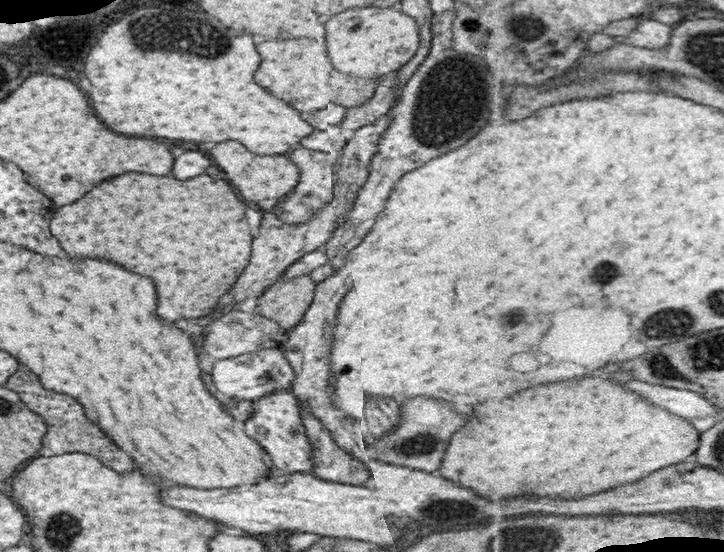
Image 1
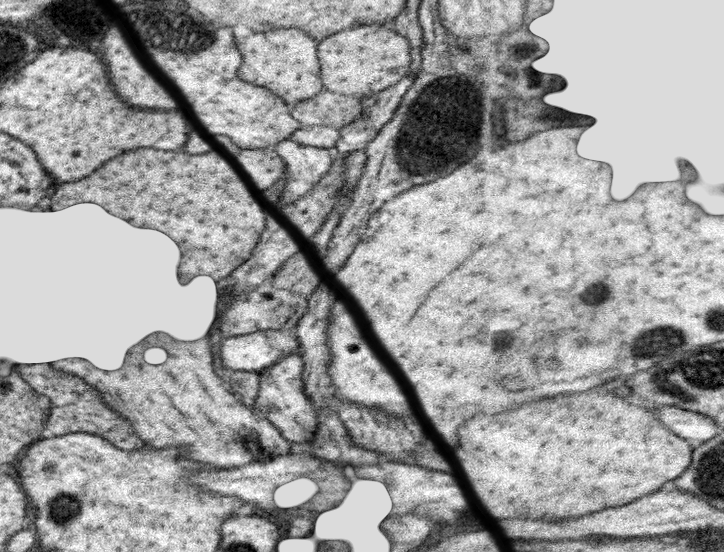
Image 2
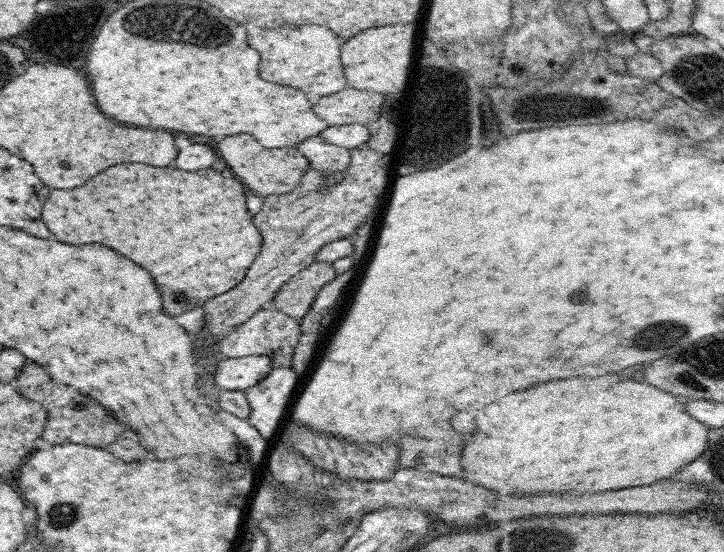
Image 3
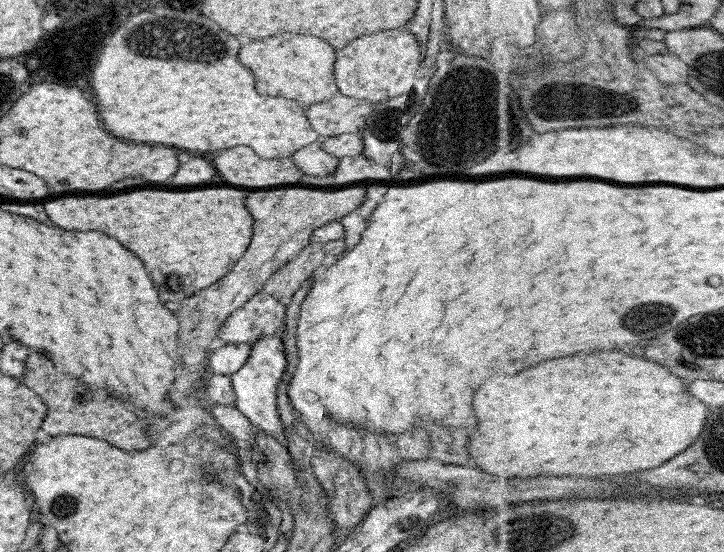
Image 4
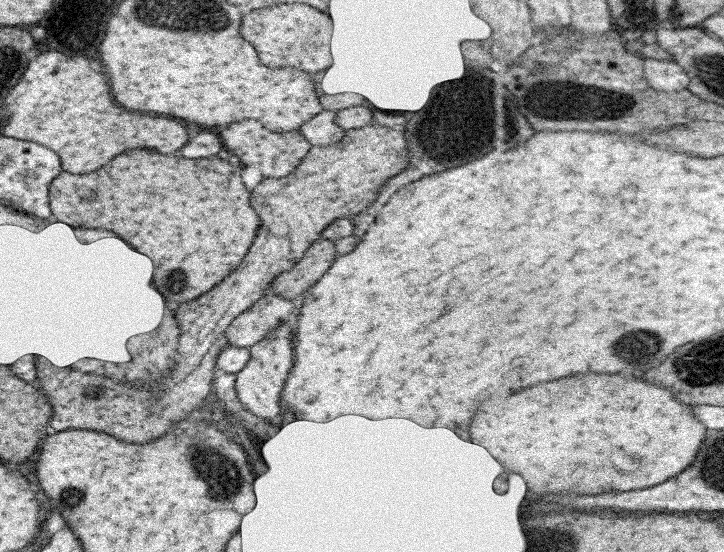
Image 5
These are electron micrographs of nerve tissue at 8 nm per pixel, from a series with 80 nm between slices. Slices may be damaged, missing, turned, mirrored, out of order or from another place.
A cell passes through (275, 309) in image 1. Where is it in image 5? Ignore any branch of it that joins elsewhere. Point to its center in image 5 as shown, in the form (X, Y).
(317, 260)

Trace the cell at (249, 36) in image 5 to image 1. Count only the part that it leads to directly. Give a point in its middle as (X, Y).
(298, 71)

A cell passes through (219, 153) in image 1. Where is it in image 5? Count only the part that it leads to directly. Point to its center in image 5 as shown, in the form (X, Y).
(275, 154)

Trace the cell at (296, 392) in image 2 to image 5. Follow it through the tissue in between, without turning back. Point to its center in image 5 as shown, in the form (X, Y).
(258, 385)

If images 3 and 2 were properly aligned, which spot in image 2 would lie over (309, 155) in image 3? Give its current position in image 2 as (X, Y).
(288, 153)

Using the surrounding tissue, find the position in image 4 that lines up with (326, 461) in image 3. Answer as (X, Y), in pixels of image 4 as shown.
(354, 437)

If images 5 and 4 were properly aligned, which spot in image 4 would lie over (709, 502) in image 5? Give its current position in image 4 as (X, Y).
(713, 482)

